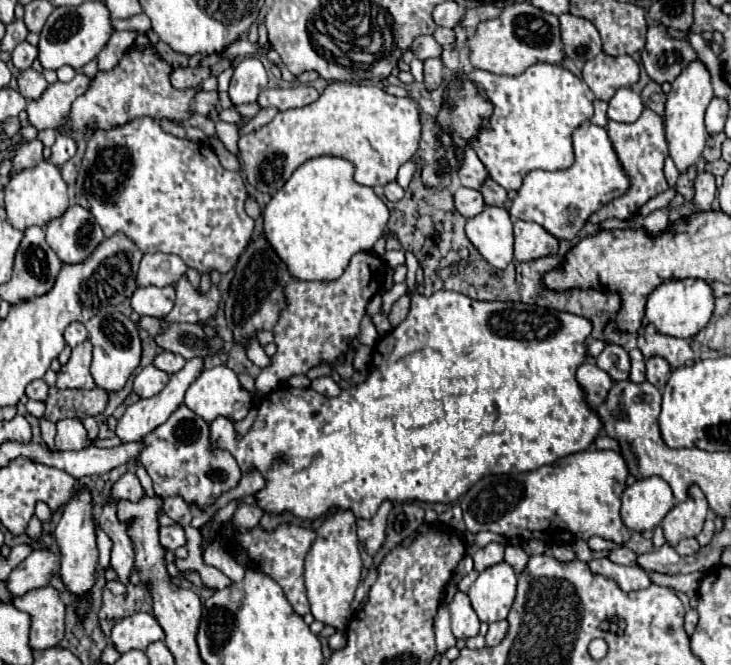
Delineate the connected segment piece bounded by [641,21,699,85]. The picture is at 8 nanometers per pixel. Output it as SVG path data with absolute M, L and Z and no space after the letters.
M655 21L649 23L647 45L641 51L641 61L655 83L673 83L683 69L697 59L699 57L687 39L673 39L667 35L665 25Z

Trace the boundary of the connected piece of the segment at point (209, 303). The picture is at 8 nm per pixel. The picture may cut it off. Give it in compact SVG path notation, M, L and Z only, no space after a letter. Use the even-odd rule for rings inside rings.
M183 275L175 287L177 287L177 299L173 311L165 317L167 321L197 325L215 319L221 301L221 291L217 285L211 285L211 289L203 293L199 287L193 287L189 283L187 275Z

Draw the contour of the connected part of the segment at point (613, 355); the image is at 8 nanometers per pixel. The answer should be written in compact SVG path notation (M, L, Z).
M607 345L595 359L595 365L603 369L613 381L623 381L629 377L629 355L619 345Z

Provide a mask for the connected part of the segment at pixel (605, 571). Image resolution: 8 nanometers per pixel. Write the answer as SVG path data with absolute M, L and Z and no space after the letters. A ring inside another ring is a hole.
M593 559L589 563L589 567L595 575L603 575L603 577L615 581L619 585L619 589L627 591L627 593L647 589L653 583L649 573L643 571L641 567L635 567L635 565L623 567L623 565L617 565L617 563L609 561L609 559Z

